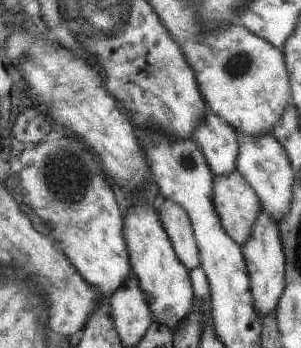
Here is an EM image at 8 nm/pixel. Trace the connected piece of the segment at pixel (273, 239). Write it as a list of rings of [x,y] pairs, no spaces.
[[[261,210],[251,229],[250,239],[241,248],[253,299],[253,308],[260,320],[262,317],[275,313],[285,288],[285,257],[279,237],[279,224]]]

